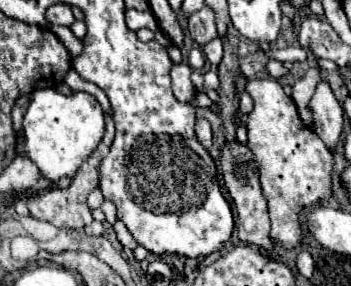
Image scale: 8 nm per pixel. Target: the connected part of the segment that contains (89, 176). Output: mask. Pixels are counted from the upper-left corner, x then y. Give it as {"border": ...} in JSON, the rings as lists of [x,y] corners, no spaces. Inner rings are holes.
{"border":[[[105,113],[105,135],[101,139],[101,143],[97,145],[97,149],[89,155],[89,159],[79,167],[77,175],[73,177],[71,185],[65,187],[65,189],[49,189],[45,193],[37,193],[37,195],[31,195],[27,199],[27,209],[31,213],[31,217],[35,219],[41,219],[41,221],[49,221],[53,223],[55,227],[59,229],[79,229],[79,227],[87,227],[93,223],[93,217],[91,217],[91,209],[87,207],[87,195],[91,193],[91,189],[97,187],[99,183],[99,175],[97,175],[97,169],[99,169],[99,163],[101,159],[109,153],[109,147],[113,143],[113,135],[115,135],[115,127],[113,127],[113,117],[109,113]]]}

